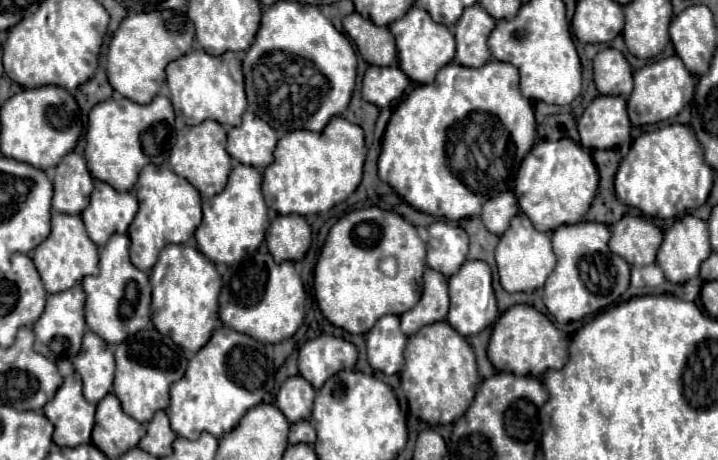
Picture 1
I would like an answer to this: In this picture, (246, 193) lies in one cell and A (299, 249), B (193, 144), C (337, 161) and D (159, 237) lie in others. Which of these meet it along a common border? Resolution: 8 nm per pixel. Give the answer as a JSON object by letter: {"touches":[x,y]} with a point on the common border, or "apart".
{"A":{"touches":[266,230]},"B":{"touches":[224,186]},"C":{"touches":[263,193]},"D":{"touches":[201,212]}}

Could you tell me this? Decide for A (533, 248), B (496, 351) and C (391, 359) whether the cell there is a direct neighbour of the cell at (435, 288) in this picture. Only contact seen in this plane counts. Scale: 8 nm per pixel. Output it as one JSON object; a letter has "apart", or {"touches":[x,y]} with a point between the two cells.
{"A":"apart","B":"apart","C":{"touches":[401,329]}}

